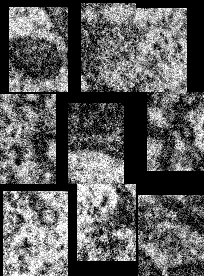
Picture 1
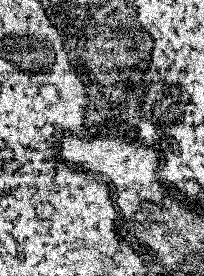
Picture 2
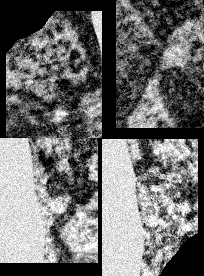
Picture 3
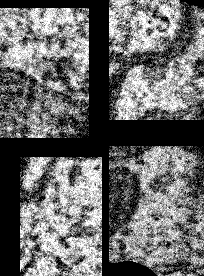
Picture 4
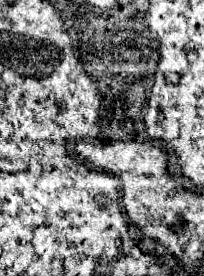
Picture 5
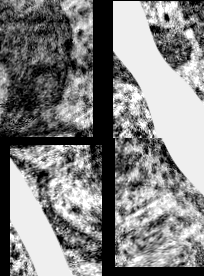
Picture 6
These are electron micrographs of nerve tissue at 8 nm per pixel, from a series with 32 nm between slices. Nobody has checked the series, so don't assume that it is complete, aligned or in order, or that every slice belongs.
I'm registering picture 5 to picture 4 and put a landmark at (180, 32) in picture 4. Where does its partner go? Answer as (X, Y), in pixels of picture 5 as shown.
(203, 189)

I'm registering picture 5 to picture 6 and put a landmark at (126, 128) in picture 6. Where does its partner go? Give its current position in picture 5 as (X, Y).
(19, 127)

